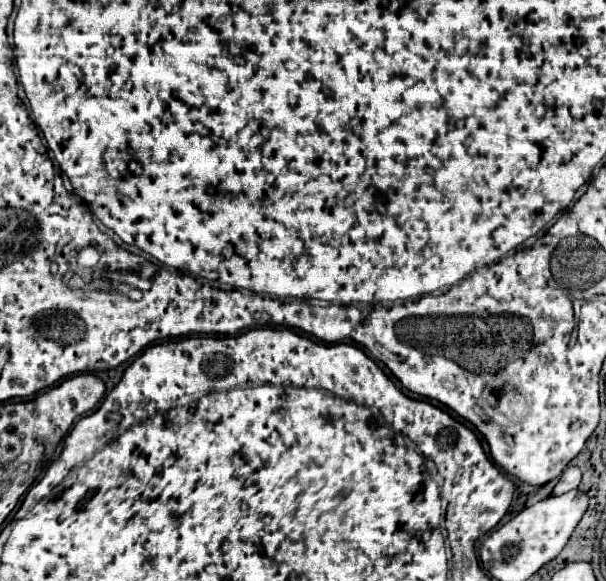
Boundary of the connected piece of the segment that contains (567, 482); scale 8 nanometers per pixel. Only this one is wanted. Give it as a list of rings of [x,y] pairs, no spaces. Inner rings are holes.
[[[568,467],[568,469],[562,473],[560,481],[556,483],[552,495],[562,495],[562,493],[568,493],[570,489],[576,489],[576,487],[580,485],[580,477],[582,477],[582,473],[580,473],[578,467]]]

